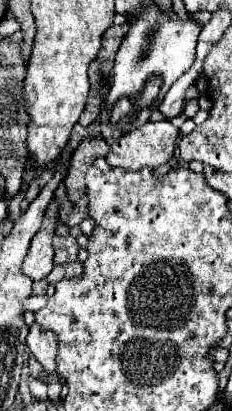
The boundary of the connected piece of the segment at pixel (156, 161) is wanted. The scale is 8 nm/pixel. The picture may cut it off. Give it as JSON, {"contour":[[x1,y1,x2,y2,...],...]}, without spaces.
{"contour":[[149,121,119,139,109,139,111,153,107,155,107,163,129,171,143,167,157,169,173,157,177,135,179,129,171,121]]}

